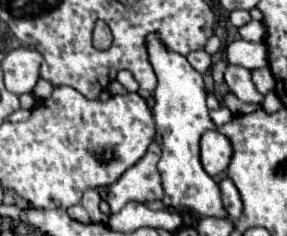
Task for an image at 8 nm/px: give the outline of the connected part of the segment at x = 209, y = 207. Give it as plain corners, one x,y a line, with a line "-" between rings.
150,33
146,37
146,49
150,65
158,77
158,85
154,89
154,119
156,127
162,135
162,159
158,161
158,171
162,175
164,197
170,201
170,207
190,213
190,215
212,215
226,217
220,189
214,179
200,165
200,135
208,129
218,129
208,115
206,107
206,89
202,75
188,63
188,59
176,51
170,51
158,33

